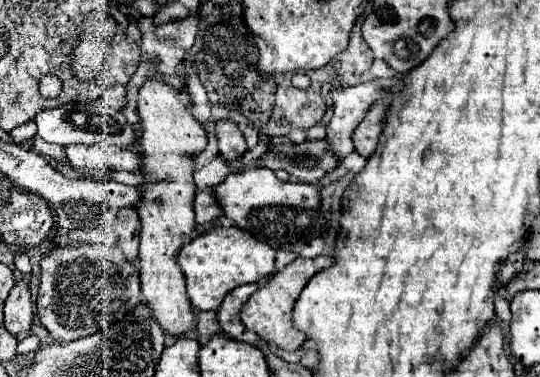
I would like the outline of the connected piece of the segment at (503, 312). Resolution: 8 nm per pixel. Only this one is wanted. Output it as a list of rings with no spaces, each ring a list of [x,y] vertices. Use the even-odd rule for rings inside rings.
[[[496,293],[496,295],[494,296],[494,303],[496,316],[501,319],[503,323],[509,325],[510,319],[512,317],[509,307],[509,301]]]

